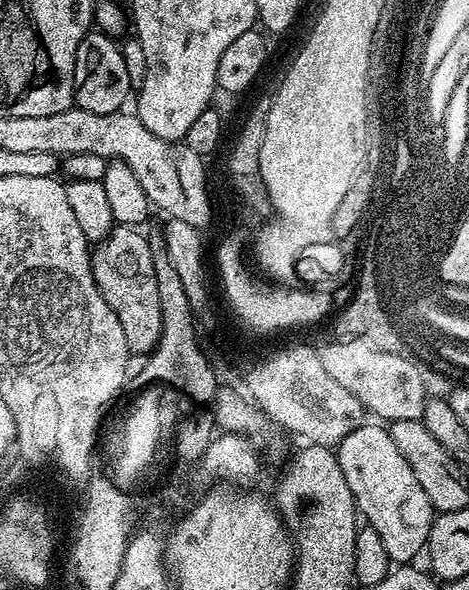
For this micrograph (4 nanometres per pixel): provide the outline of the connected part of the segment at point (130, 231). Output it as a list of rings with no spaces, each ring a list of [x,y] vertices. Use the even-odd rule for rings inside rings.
[[[116,226],[106,239],[91,249],[94,282],[106,298],[110,310],[122,322],[122,334],[126,334],[129,353],[148,354],[159,342],[162,330],[162,312],[159,310],[157,279],[151,242],[136,226]]]

